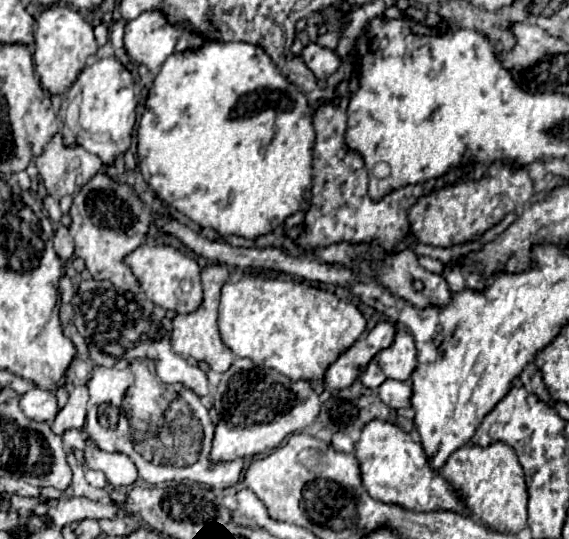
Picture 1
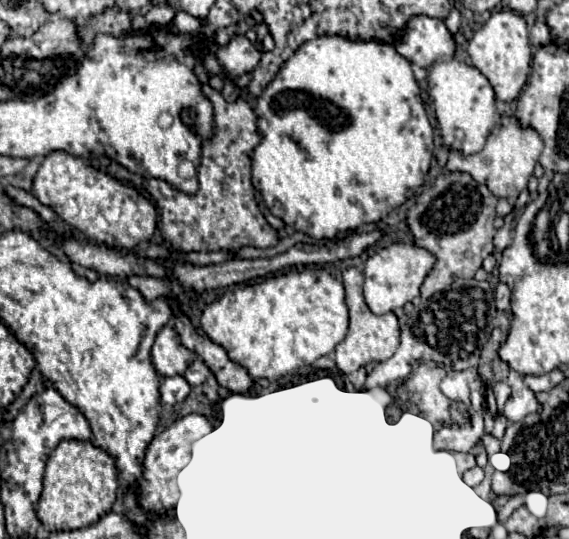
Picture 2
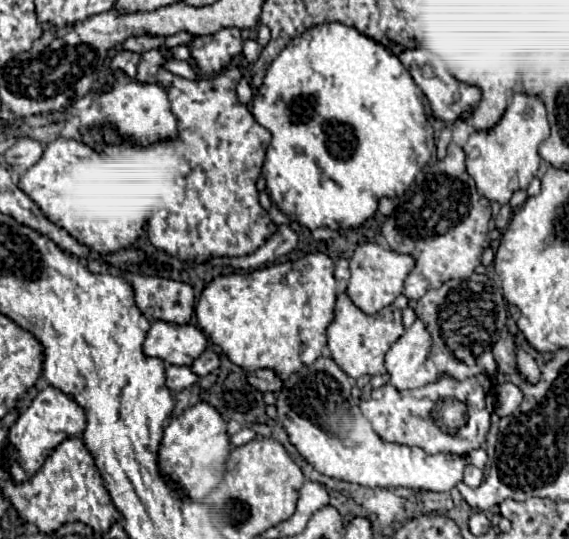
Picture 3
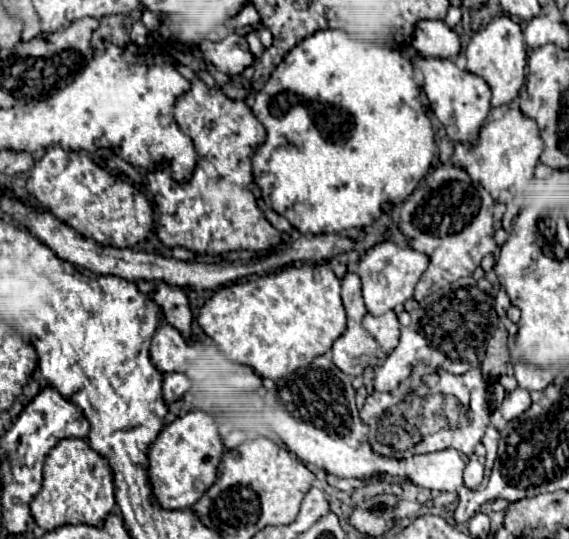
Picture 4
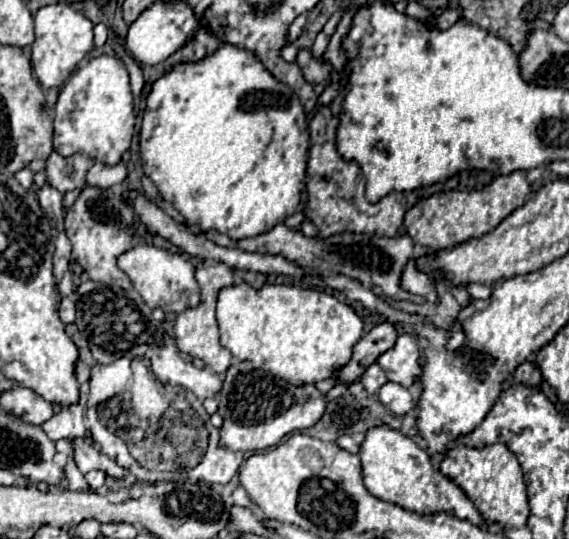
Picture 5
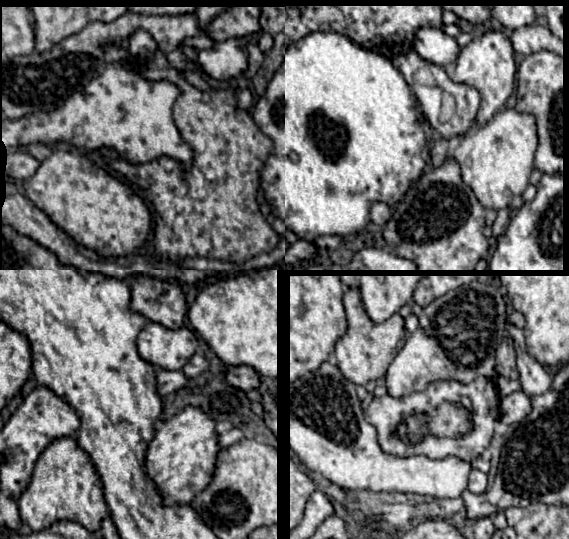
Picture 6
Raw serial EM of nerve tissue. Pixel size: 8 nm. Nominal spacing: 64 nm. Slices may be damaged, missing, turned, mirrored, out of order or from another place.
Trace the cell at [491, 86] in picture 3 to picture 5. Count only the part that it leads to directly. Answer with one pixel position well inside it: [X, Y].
[62, 36]

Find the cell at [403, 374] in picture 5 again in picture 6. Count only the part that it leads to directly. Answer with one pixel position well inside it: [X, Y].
[168, 350]

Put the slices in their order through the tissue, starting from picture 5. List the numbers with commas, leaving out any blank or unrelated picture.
5, 1, 2, 4, 6, 3

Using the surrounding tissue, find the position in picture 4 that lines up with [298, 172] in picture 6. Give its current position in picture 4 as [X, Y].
[305, 166]

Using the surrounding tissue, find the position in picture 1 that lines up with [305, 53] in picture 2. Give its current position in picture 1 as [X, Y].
[263, 53]

